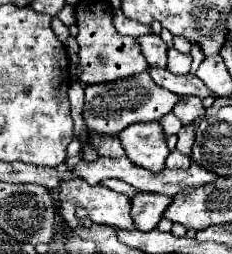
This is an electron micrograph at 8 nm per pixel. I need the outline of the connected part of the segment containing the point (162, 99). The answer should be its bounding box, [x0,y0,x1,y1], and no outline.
[83,69,179,135]

